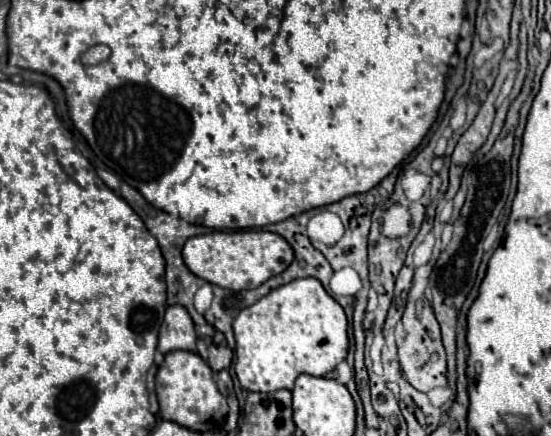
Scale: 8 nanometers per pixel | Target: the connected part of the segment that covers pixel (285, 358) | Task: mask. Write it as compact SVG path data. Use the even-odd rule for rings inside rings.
M316 278L292 280L244 308L234 320L234 336L234 370L240 386L250 392L292 390L298 374L324 376L348 356L350 346L344 308L316 282Z

